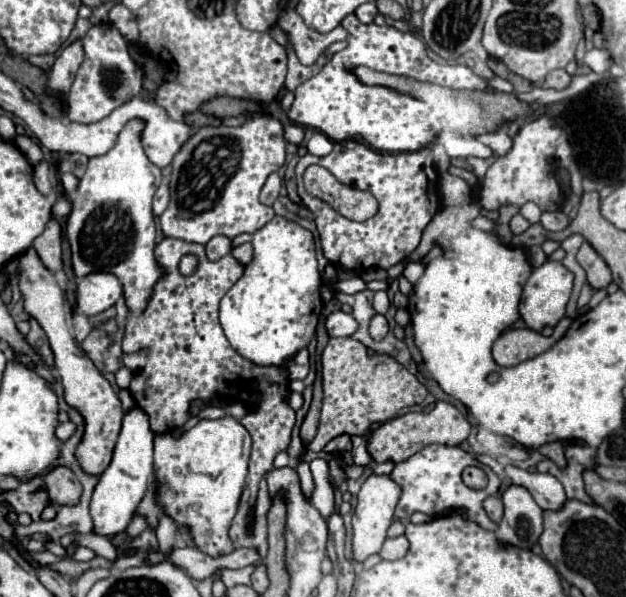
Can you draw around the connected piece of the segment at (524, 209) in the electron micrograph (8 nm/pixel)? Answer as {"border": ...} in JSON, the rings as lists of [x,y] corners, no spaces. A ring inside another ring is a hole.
{"border":[[[527,202],[527,204],[521,206],[521,216],[525,216],[525,218],[533,224],[533,222],[539,222],[541,210],[539,210],[539,206],[535,206],[533,202]]]}

